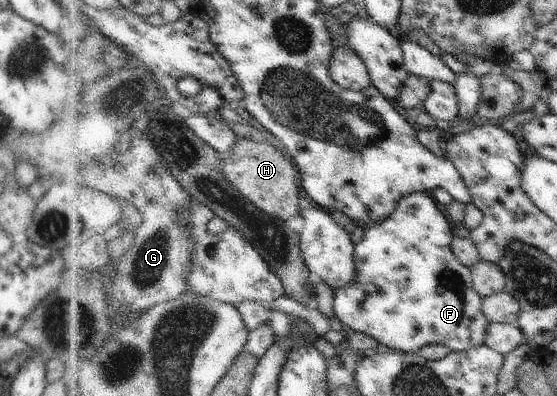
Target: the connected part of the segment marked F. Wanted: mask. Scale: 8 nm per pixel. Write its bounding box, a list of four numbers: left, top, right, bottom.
[334,192,493,353]

